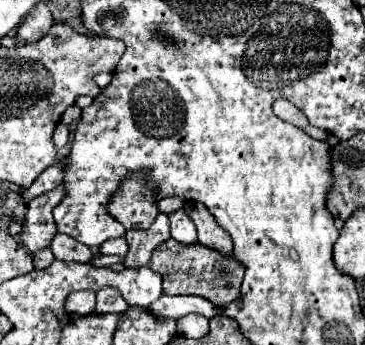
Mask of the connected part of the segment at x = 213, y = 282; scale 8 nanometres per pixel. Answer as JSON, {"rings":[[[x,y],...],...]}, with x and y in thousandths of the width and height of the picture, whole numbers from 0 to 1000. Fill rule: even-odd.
{"rings":[[[474,690],[447,701],[419,730],[408,777],[447,800],[447,852],[463,852],[463,858],[534,852],[534,858],[578,870],[595,887],[627,881],[655,864],[655,835],[660,835],[660,812],[671,788],[666,765],[655,771],[655,759],[644,759],[638,742],[611,742],[551,707],[501,713],[496,701],[479,701]]]}

